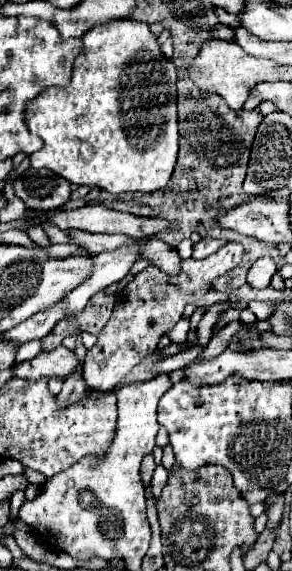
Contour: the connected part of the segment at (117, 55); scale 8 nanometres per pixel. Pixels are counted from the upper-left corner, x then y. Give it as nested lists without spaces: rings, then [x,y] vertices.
[[[111,20],[99,24],[81,38],[83,50],[73,62],[71,82],[65,88],[51,86],[27,102],[25,124],[31,134],[37,134],[45,146],[29,156],[33,168],[49,168],[71,184],[97,186],[111,194],[121,192],[153,192],[167,186],[175,168],[179,134],[175,110],[175,66],[163,60],[157,38],[145,22]]]

